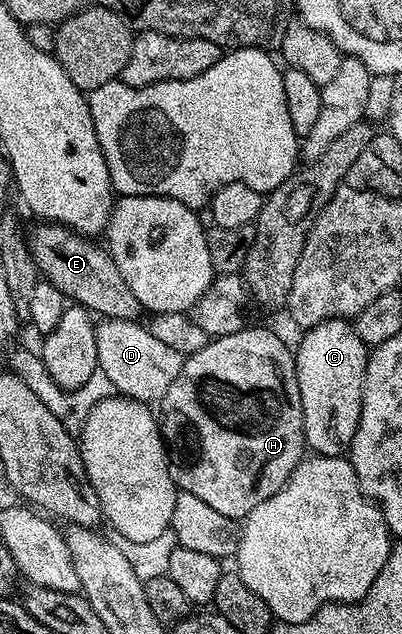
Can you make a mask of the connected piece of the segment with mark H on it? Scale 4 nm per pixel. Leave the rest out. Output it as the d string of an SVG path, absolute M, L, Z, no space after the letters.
M246 327L222 337L214 337L209 345L201 351L186 356L181 363L179 375L175 375L175 383L167 387L164 397L159 402L159 424L161 435L165 439L165 447L169 459L169 475L173 478L174 485L182 493L190 493L215 511L234 519L244 519L248 513L255 511L263 499L271 499L271 495L278 493L287 483L287 479L295 471L295 467L303 460L307 453L307 442L305 440L305 420L303 419L303 403L299 391L299 379L297 378L297 359L294 350L285 345L273 332L272 328L252 329Z

